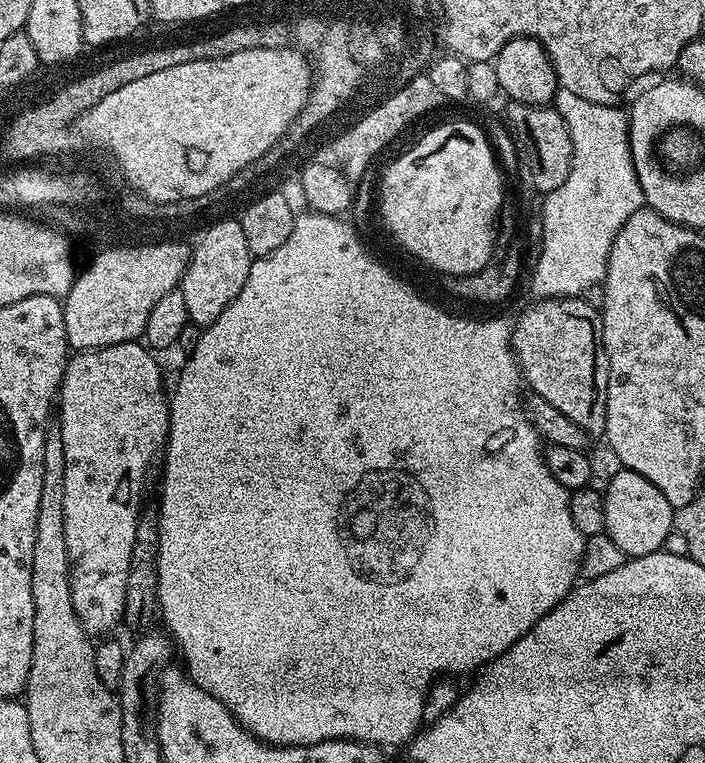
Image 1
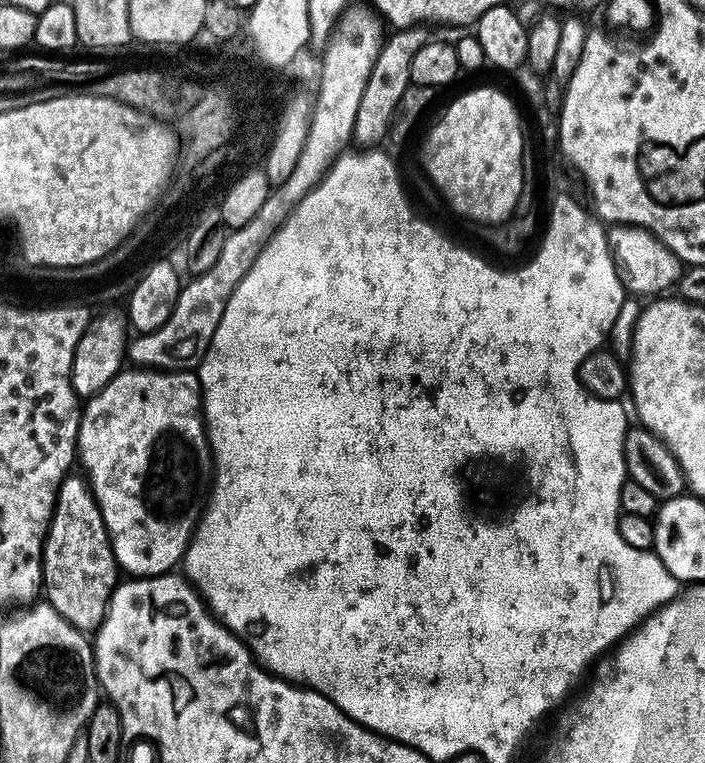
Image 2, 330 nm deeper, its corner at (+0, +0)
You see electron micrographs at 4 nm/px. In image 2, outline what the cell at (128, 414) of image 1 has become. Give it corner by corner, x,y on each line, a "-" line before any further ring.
125,367
98,394
87,397
83,401
78,426
78,438
76,439
76,454
79,467
92,487
92,493
102,514
102,522
106,522
108,537
114,550
114,558
121,573
132,578
141,576
162,576
173,571
172,568
184,559
184,551
188,549
188,543
192,532
196,529
196,523
200,521
200,514
204,511
204,505
208,499
214,465
212,463
212,447
208,444
208,431
204,428
204,403
200,393
200,377
192,370
161,370
158,368

